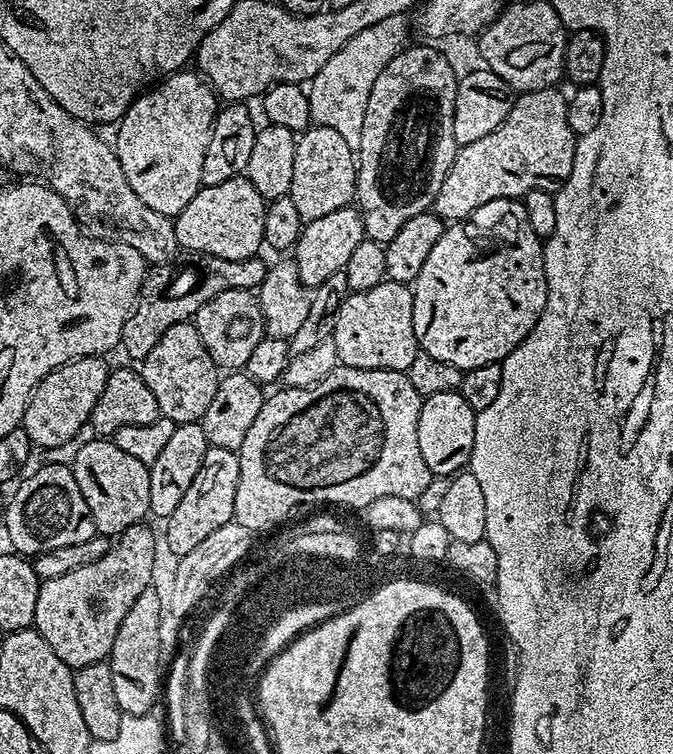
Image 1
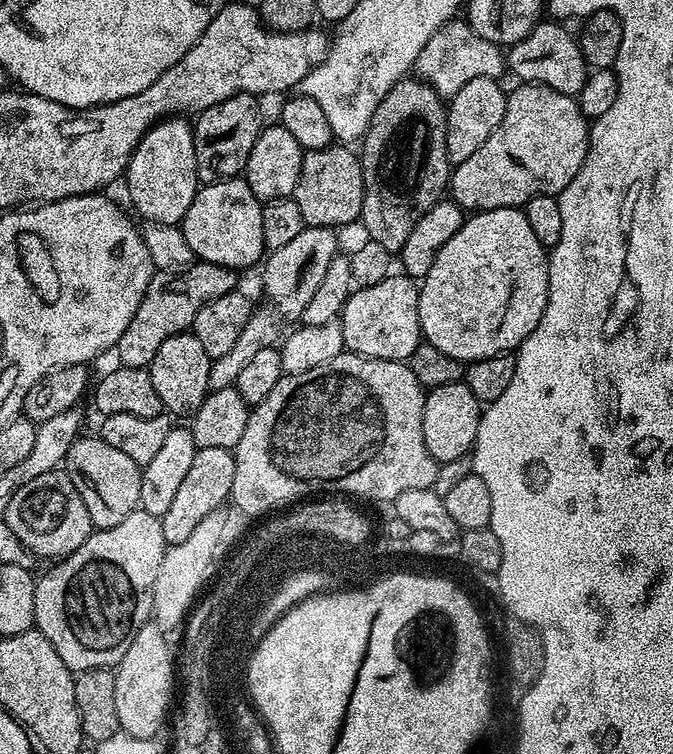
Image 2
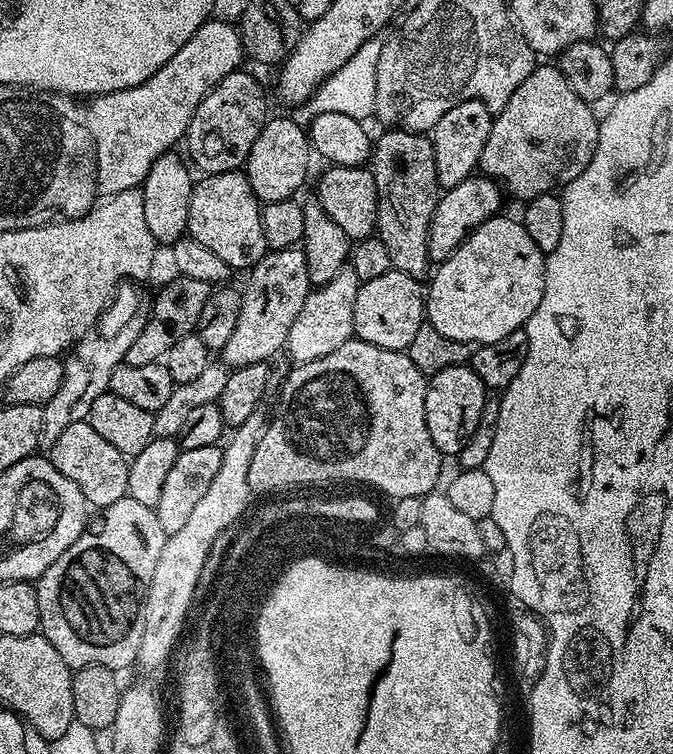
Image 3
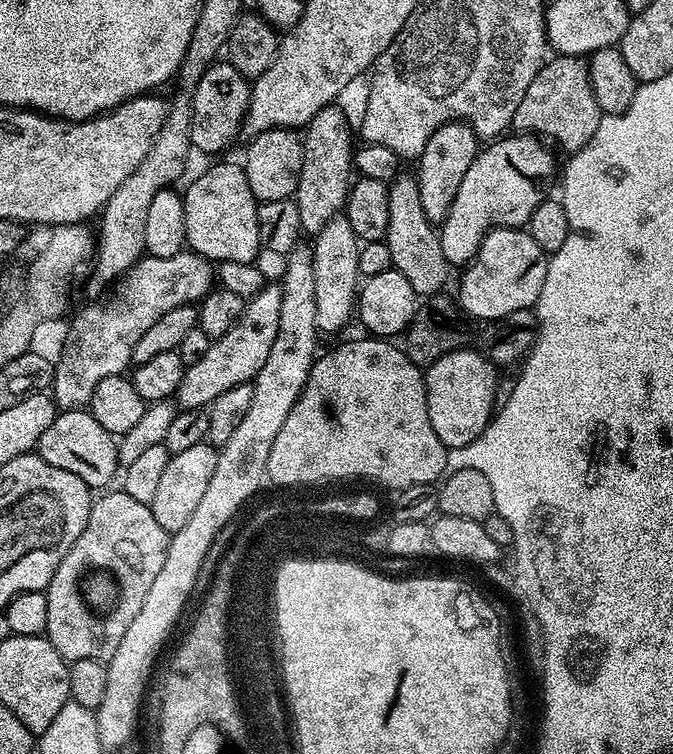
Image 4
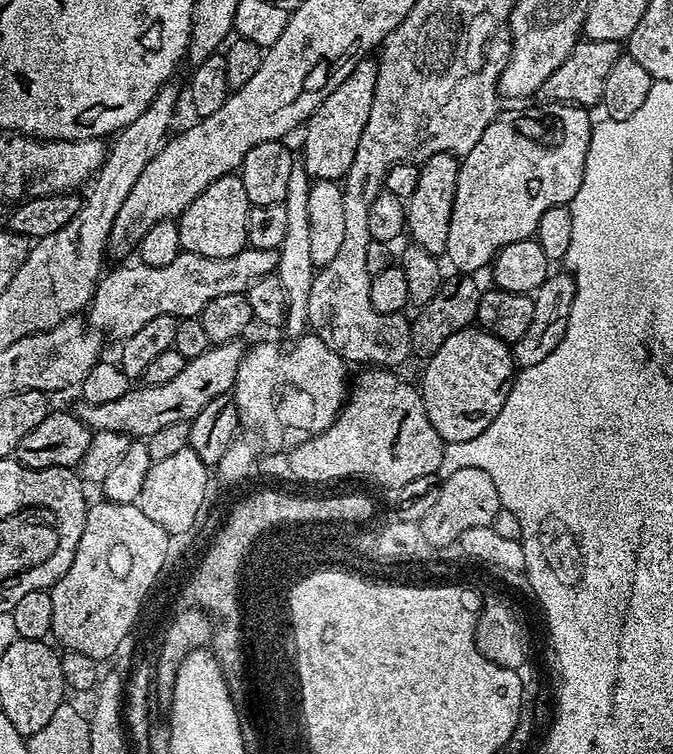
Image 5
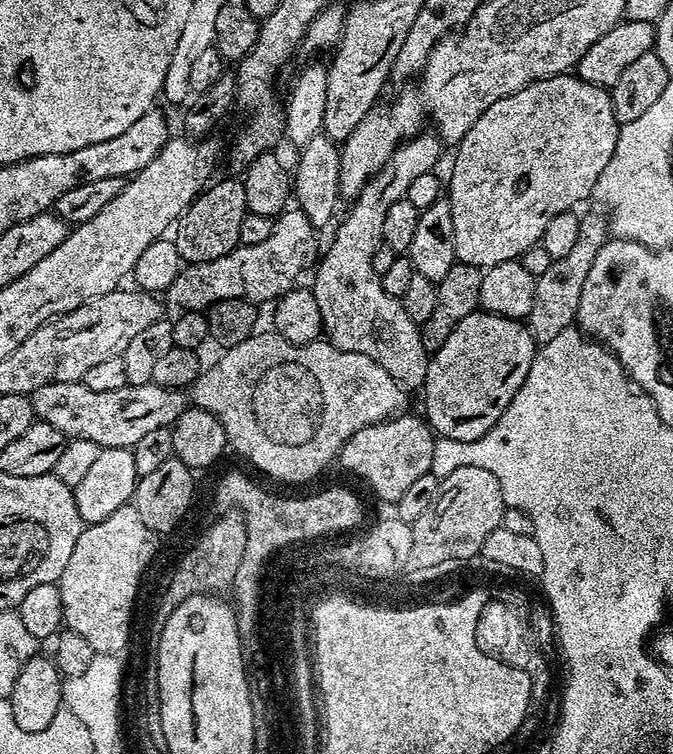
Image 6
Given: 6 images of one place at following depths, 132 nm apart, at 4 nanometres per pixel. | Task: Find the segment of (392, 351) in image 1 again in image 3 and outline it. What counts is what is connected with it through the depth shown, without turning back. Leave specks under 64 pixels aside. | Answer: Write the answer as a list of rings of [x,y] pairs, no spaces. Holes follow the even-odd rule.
[[[395,270],[361,283],[354,298],[352,331],[355,339],[395,352],[407,350],[410,342],[414,342],[414,334],[418,334],[426,322],[426,292],[420,283],[417,277]]]

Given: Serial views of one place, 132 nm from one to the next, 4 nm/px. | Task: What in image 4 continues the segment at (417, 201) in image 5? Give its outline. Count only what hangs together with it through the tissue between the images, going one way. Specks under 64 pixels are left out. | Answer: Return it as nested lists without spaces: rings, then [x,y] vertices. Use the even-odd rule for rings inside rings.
[[[452,120],[434,130],[434,134],[430,134],[426,150],[422,150],[422,154],[415,161],[414,175],[418,182],[418,195],[422,198],[422,210],[426,212],[426,218],[433,226],[443,224],[454,202],[454,194],[458,194],[458,186],[462,186],[462,178],[466,170],[470,170],[470,162],[474,162],[477,151],[476,131],[459,120]]]

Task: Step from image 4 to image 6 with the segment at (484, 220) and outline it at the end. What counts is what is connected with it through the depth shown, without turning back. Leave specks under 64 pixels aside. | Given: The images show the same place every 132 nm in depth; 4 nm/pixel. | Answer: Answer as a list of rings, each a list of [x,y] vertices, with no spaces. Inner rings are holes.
[[[579,74],[547,76],[506,98],[498,98],[454,148],[456,161],[448,184],[446,180],[446,204],[454,218],[457,261],[487,270],[537,247],[546,226],[550,226],[550,218],[573,211],[580,206],[576,204],[596,192],[596,183],[616,150],[620,130],[609,89],[583,80]]]

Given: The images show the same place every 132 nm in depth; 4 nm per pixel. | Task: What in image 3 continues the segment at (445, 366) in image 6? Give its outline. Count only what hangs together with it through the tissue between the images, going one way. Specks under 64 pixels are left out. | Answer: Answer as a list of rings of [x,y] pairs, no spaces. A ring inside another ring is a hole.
[[[468,364],[446,366],[446,370],[438,370],[427,377],[427,382],[426,426],[430,430],[430,438],[434,438],[434,446],[438,446],[445,457],[456,458],[474,434],[474,428],[482,415],[486,399],[484,383]]]

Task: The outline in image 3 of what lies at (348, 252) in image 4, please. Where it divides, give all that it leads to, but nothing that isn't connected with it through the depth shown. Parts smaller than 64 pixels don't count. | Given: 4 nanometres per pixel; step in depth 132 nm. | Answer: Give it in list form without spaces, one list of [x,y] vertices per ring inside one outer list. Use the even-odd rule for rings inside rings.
[[[345,266],[338,270],[338,274],[334,274],[334,278],[330,278],[330,282],[313,287],[309,291],[298,318],[294,318],[294,326],[290,326],[286,356],[289,356],[292,362],[305,364],[318,358],[326,358],[326,354],[338,350],[342,342],[353,339],[354,298],[360,285],[358,275],[352,267]]]

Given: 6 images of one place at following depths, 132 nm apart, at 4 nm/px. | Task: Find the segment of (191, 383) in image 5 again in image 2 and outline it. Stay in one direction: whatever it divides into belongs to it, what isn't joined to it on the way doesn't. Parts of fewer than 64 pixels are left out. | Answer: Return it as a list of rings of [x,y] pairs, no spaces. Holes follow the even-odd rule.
[[[306,226],[302,234],[297,234],[287,246],[282,246],[282,250],[271,252],[263,261],[264,292],[285,317],[288,315],[299,318],[302,310],[306,310],[306,305],[310,303],[310,298],[314,298],[322,278],[326,278],[326,270],[330,267],[330,262],[334,262],[334,258],[338,255],[336,236],[337,233],[331,228]]]

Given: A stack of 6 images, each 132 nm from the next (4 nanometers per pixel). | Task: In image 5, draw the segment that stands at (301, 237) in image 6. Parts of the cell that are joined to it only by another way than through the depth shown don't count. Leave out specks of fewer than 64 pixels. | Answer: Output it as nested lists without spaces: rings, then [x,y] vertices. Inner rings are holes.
[[[247,247],[230,258],[202,258],[202,254],[181,251],[180,256],[170,262],[170,266],[146,266],[136,262],[133,268],[116,268],[112,273],[109,271],[101,275],[86,316],[93,329],[113,332],[119,338],[138,334],[138,330],[142,330],[150,318],[196,318],[206,302],[211,302],[213,298],[247,293],[248,288],[258,282],[258,278],[273,275],[279,260],[277,250]]]

